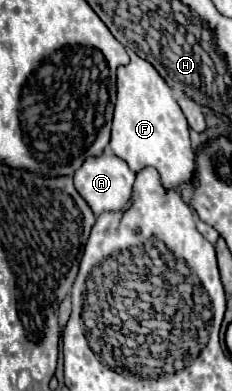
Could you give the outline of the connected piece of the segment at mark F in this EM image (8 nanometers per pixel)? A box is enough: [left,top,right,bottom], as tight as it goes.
[109,49,195,189]

